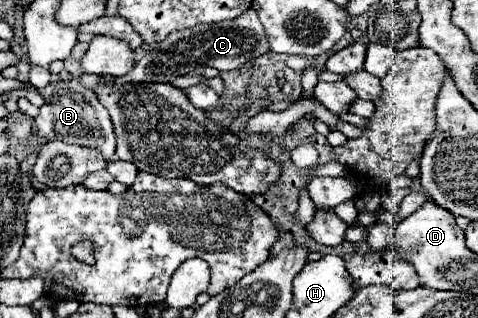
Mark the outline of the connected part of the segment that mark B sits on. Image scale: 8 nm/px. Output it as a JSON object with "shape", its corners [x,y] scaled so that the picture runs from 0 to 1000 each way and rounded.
{"shape":[[[157,245],[157,252],[119,252],[119,258],[107,258],[98,277],[82,277],[77,289],[94,308],[94,327],[86,333],[82,365],[73,371],[73,390],[77,390],[86,428],[94,428],[98,440],[132,440],[140,453],[165,453],[165,459],[207,472],[207,484],[215,491],[220,509],[232,509],[241,497],[241,415],[236,415],[236,396],[232,396],[232,371],[228,371],[220,333],[203,321],[199,289],[186,283],[186,277],[174,277],[165,264],[165,245]]]}

